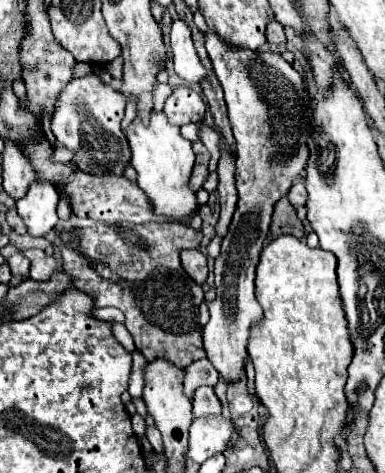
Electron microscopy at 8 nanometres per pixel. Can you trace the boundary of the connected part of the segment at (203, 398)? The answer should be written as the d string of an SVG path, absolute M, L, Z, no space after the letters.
M200 386L194 392L194 416L202 416L202 414L220 414L222 412L222 404L214 394L212 386Z

